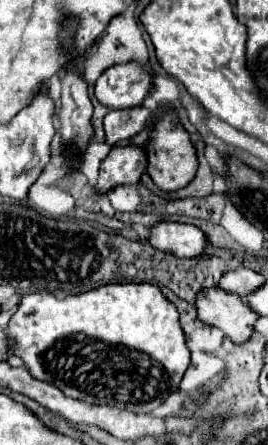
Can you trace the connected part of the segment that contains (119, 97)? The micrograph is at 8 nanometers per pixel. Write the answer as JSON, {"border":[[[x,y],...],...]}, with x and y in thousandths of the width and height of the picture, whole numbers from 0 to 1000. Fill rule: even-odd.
{"border":[[[478,139],[396,153],[358,180],[351,211],[396,243],[493,243],[522,238],[567,198],[552,153]]]}

